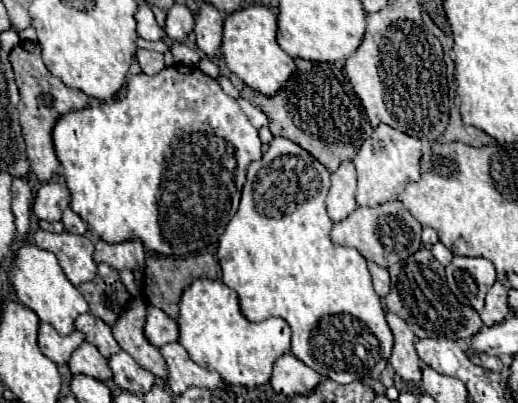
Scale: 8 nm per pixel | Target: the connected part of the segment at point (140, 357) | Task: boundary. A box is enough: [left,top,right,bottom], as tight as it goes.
[112,299,166,379]

